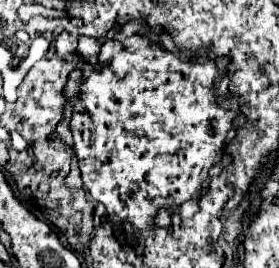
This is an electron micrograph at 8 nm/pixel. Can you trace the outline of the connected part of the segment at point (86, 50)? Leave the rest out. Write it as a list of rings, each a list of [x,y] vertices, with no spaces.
[[[81,36],[78,39],[78,48],[76,49],[77,54],[84,57],[86,61],[90,60],[90,63],[97,69],[97,65],[99,66],[98,55],[100,52],[101,45],[107,40],[106,38],[101,38],[97,40],[94,38],[89,38],[87,36]]]

